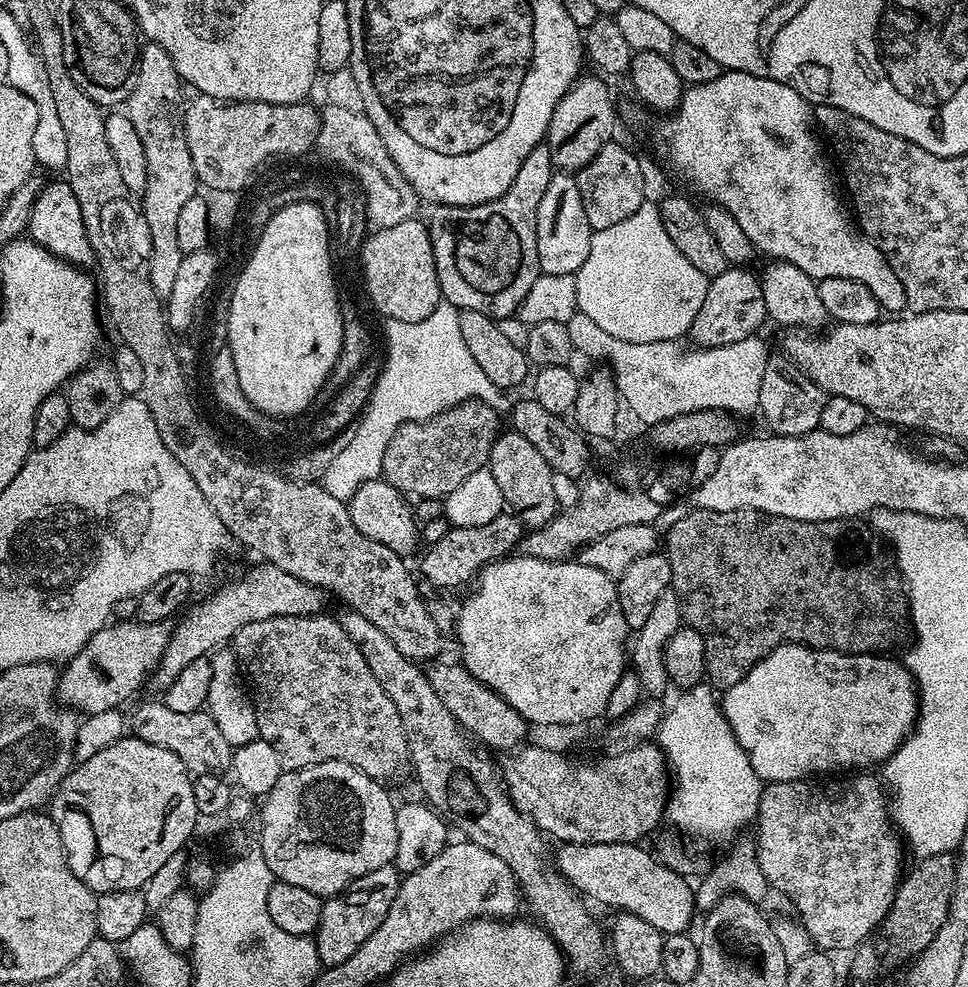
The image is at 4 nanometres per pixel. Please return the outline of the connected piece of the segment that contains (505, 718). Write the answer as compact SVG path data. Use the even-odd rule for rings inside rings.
M433 663L427 669L428 681L430 686L434 686L438 698L442 698L442 706L454 714L469 737L475 738L481 745L497 748L500 754L515 750L525 743L524 735L530 731L530 725L522 718L522 714L518 714L518 710L511 708L497 692L478 682L478 678L474 678L474 674L470 674L463 663L440 663Z

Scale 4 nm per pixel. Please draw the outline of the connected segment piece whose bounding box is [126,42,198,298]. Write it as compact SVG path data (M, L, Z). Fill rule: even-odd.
M148 42L141 47L140 61L136 67L134 90L126 101L126 114L142 138L146 149L146 190L142 193L142 211L146 226L150 226L150 282L161 298L172 295L178 269L182 266L185 252L178 246L178 217L182 206L197 195L198 181L194 162L190 158L190 146L186 146L184 129L184 95L178 70L170 62L170 54L162 46Z

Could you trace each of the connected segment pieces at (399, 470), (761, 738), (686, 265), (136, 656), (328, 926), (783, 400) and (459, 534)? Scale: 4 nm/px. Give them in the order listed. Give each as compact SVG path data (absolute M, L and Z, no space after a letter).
M467 400L415 424L403 424L390 438L382 458L382 479L405 497L425 496L439 501L455 490L474 470L485 467L496 437L502 431L501 413L481 400Z
M783 644L766 654L742 682L723 689L722 707L738 746L742 746L762 782L806 780L816 774L812 772L836 774L839 768L868 770L871 764L883 765L912 733L920 714L916 679L899 659L891 660L888 654L807 648L805 644Z
M646 202L615 226L606 226L606 230L595 230L590 242L590 254L586 254L586 262L576 271L576 289L579 312L586 314L594 321L594 326L606 330L606 334L614 334L614 338L622 338L626 342L662 342L676 340L687 333L694 322L694 314L698 314L698 306L702 306L702 298L706 298L709 277L702 274L682 253L670 234L666 234L666 226L662 226L659 207L655 203Z
M135 619L116 620L105 624L102 630L93 634L90 642L86 642L86 646L82 646L82 650L78 650L78 654L71 656L63 665L56 685L56 695L60 703L84 716L102 714L102 710L119 709L124 706L120 704L126 703L142 684L149 683L152 673L160 665L160 659L168 645L169 635L170 628L167 623L142 624Z
M390 863L358 878L355 884L337 896L329 896L324 900L322 918L314 933L321 965L346 962L346 958L353 956L358 946L362 946L362 942L366 942L366 938L370 938L370 934L382 926L382 918L386 918L386 910L390 910L390 902L394 902L394 894L398 894L401 879L400 869L395 863Z
M783 354L769 355L766 374L762 374L762 390L760 391L759 415L764 415L768 423L767 431L777 436L801 436L817 431L822 418L822 406L826 399L826 393L819 388L810 377L799 368L799 366Z
M508 510L501 512L498 518L486 522L486 526L449 527L447 531L425 550L424 557L420 560L419 575L424 575L436 590L460 588L468 583L471 585L486 565L510 556L526 535L526 529L520 523L519 516Z

